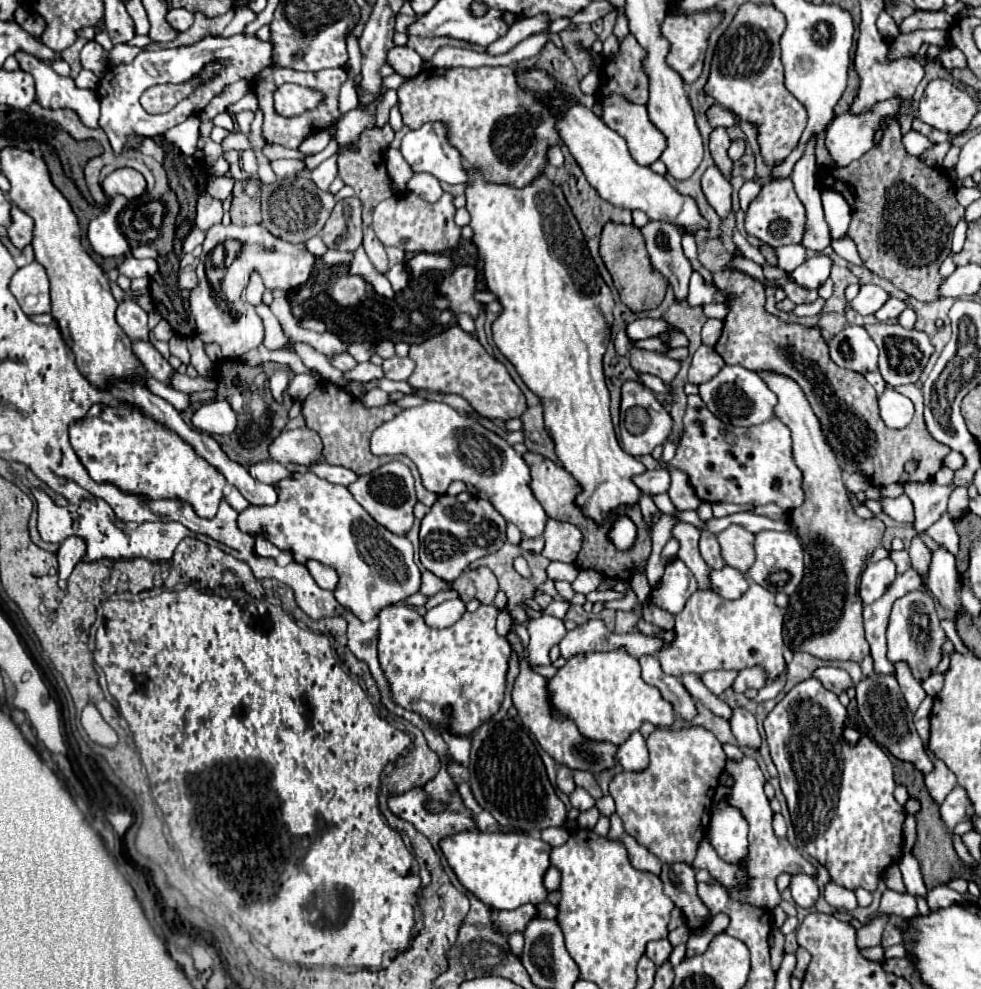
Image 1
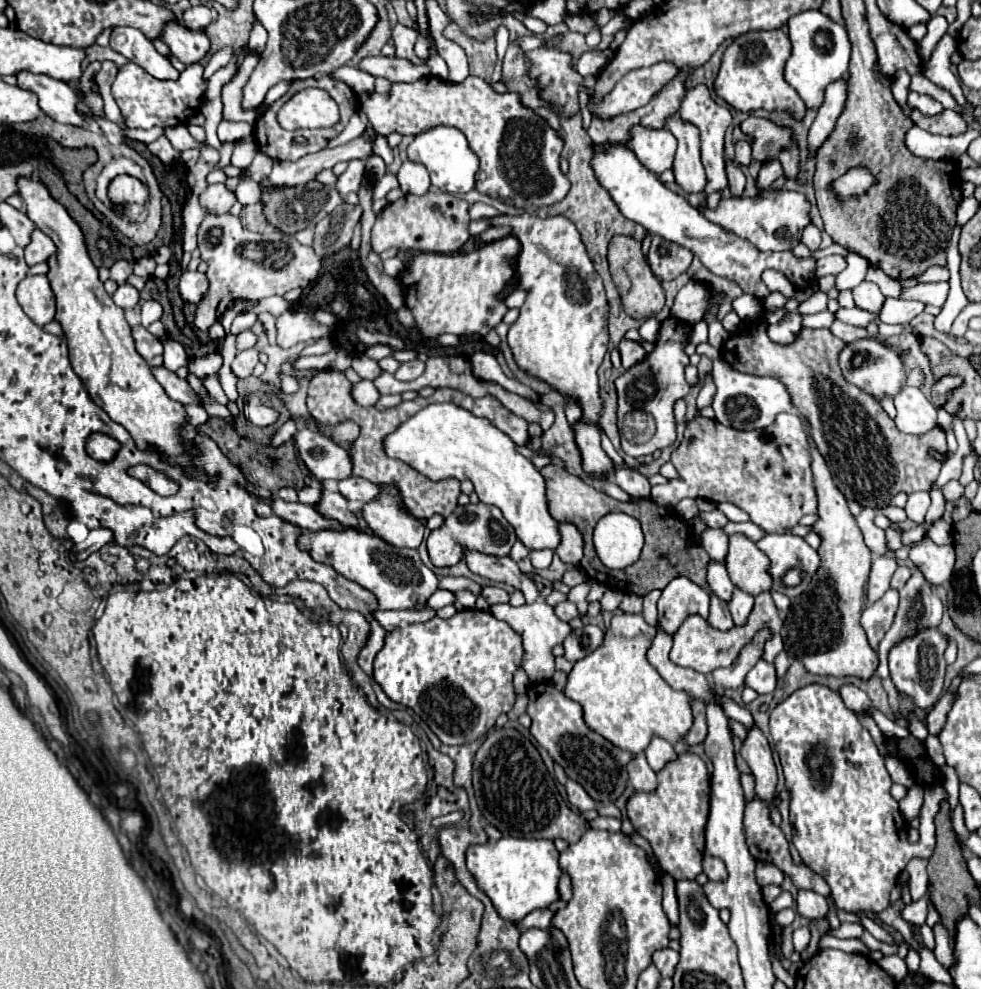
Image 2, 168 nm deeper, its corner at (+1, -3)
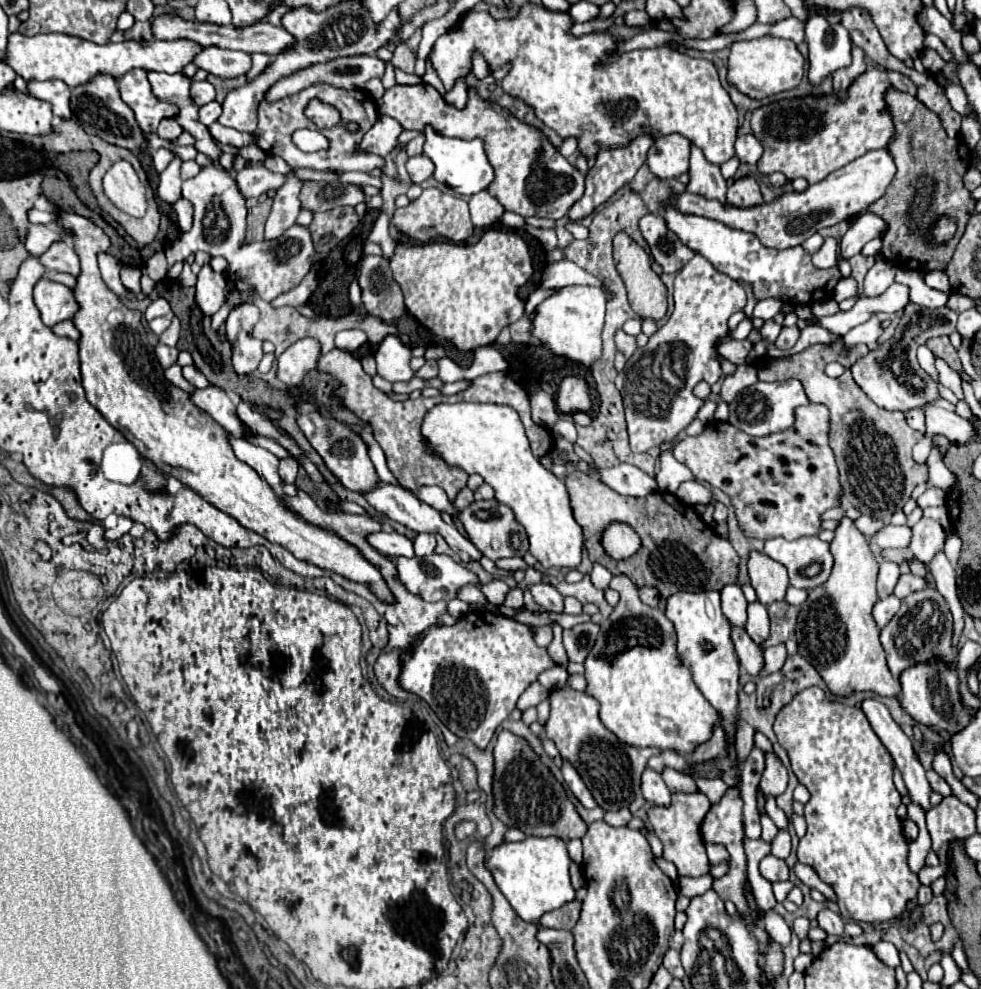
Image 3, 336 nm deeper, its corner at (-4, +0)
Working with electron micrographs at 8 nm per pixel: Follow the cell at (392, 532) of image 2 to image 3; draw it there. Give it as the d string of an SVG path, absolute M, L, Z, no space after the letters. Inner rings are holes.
M417 533L417 537L413 539L413 549L417 557L423 555L431 555L435 549L435 535L427 535L427 533Z

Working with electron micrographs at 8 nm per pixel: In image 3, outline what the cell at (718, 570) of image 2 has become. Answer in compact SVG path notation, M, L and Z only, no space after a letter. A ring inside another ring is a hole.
M737 583L725 585L721 589L721 605L725 617L731 621L731 625L745 627L747 621L747 599L743 597L743 591Z

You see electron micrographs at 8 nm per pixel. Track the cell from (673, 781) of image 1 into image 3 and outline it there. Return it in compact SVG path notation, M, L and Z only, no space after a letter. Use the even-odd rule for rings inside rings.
M673 791L671 793L671 807L653 805L647 811L649 823L655 831L655 835L663 843L663 859L675 863L681 877L701 877L701 875L709 873L709 869L711 869L707 853L705 853L705 843L701 837L701 823L705 819L709 807L711 807L711 803L709 803L707 795L701 791L693 791L693 793Z

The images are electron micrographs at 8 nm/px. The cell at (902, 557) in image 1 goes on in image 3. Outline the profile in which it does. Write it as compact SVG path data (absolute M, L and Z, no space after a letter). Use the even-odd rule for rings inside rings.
M905 573L905 575L901 575L901 577L899 577L899 581L897 581L895 595L897 595L899 599L905 599L909 593L919 591L919 589L923 589L925 585L927 585L927 583L925 583L925 579L923 579L923 577L913 575L913 573Z

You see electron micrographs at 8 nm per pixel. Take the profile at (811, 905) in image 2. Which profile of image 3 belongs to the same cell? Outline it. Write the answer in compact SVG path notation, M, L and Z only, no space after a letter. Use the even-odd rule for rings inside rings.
M821 909L819 915L817 915L817 921L819 921L819 927L825 929L829 935L843 935L843 919L831 911L831 909Z

